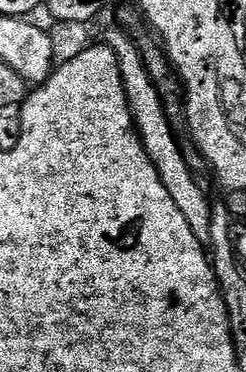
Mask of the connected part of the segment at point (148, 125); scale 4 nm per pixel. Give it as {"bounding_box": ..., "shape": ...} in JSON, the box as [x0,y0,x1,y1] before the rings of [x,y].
{"bounding_box":[103,30,211,244],"shape":[[[117,30],[111,31],[106,38],[103,38],[103,42],[115,52],[119,60],[119,72],[123,76],[123,88],[129,97],[129,110],[133,114],[133,125],[137,127],[137,135],[141,137],[141,143],[151,164],[155,164],[163,180],[163,188],[167,188],[171,200],[175,200],[179,212],[183,212],[187,224],[191,224],[191,232],[195,232],[195,236],[203,244],[208,243],[211,202],[205,199],[200,184],[193,179],[196,178],[194,171],[190,170],[189,165],[185,162],[183,150],[177,147],[177,142],[173,139],[174,127],[169,117],[165,115],[165,109],[161,107],[161,97],[157,95],[149,73],[145,71],[145,61],[141,59],[141,51],[137,49],[136,41],[128,33]]]}

